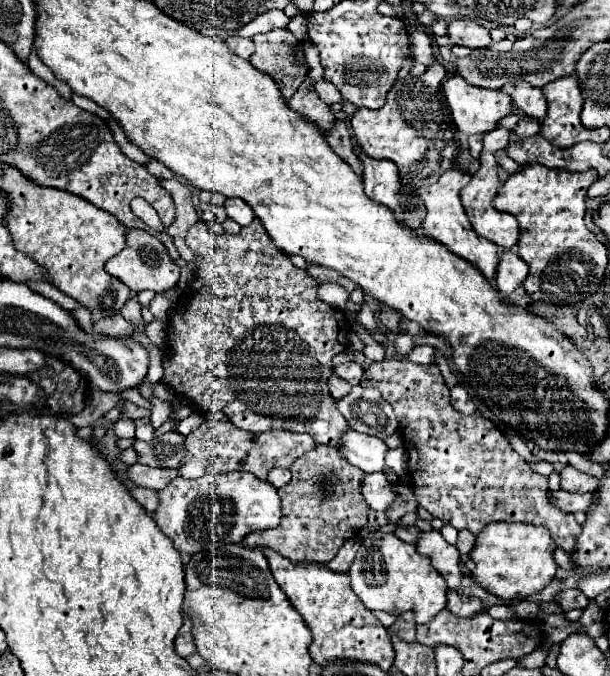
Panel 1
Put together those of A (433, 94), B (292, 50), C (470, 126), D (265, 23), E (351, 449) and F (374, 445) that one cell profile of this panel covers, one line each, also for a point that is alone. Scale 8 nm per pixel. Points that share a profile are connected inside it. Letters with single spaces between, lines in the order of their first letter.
A
B
C
D
E F

